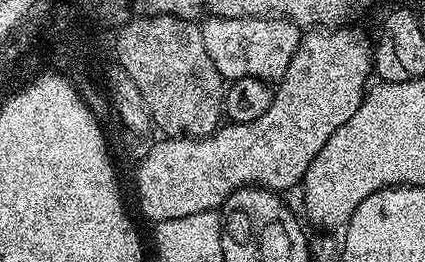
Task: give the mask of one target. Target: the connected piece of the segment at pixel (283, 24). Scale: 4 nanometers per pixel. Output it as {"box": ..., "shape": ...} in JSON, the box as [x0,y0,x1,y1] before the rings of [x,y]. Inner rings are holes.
{"box":[200,16,302,83],"shape":[[[209,16],[200,25],[200,29],[207,54],[213,60],[214,67],[218,69],[225,82],[228,83],[243,77],[257,77],[258,80],[269,83],[279,82],[283,78],[286,69],[290,67],[290,61],[294,59],[294,51],[298,51],[302,36],[301,27],[296,22],[289,20],[287,16],[277,16],[275,19],[265,19],[263,16],[244,18]]]}

